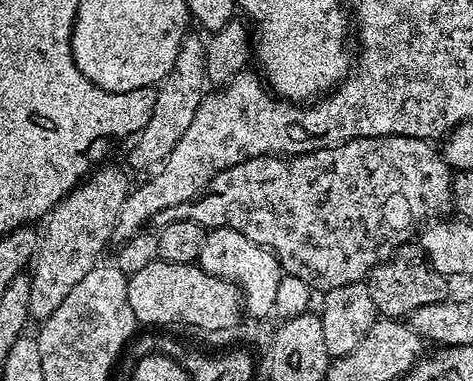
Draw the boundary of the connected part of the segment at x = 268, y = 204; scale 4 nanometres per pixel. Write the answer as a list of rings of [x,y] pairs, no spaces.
[[[386,135],[385,137],[359,137],[353,141],[347,141],[341,145],[331,145],[328,149],[316,149],[312,153],[297,153],[295,155],[269,155],[266,157],[255,157],[246,159],[226,171],[216,173],[206,187],[194,199],[186,199],[186,203],[178,203],[172,207],[166,207],[164,211],[158,211],[154,218],[157,226],[169,225],[175,221],[193,221],[203,227],[204,230],[221,229],[230,227],[234,231],[242,231],[246,239],[254,239],[262,247],[271,249],[272,254],[280,260],[280,268],[285,274],[288,273],[296,281],[309,285],[312,289],[327,291],[334,287],[346,287],[346,283],[364,281],[368,272],[392,256],[402,245],[409,244],[414,234],[425,223],[440,219],[445,216],[447,209],[453,208],[452,203],[452,174],[453,170],[444,162],[441,150],[435,149],[432,141],[423,141],[417,137],[406,135]]]

